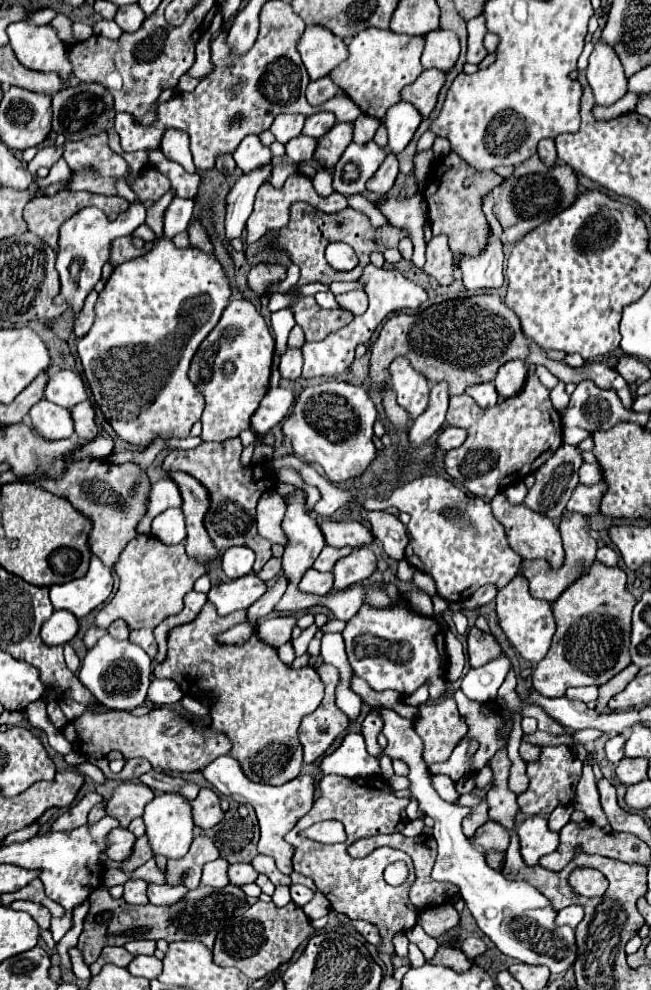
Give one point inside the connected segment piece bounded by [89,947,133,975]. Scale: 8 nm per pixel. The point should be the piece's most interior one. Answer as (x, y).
(117, 955)

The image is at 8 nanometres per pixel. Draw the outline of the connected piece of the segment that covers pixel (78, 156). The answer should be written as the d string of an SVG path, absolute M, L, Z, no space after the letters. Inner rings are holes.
M99 133L95 137L87 137L87 139L81 139L81 141L69 141L69 143L65 143L63 159L71 167L73 175L67 181L63 181L63 183L49 185L45 189L45 193L49 193L49 195L57 193L63 187L67 187L67 189L85 189L85 191L103 193L103 195L115 195L115 187L113 187L115 177L127 177L127 163L125 163L125 159L121 155L117 155L117 153L113 153L109 149L109 145L107 145L107 133ZM91 167L95 167L99 171L99 177L91 175Z

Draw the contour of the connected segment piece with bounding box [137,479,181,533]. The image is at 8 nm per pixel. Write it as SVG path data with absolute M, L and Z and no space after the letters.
M161 479L157 483L153 483L151 493L149 493L149 505L147 505L147 515L145 519L139 523L137 531L139 533L149 533L151 521L171 509L171 507L181 507L181 491L177 489L177 483L173 479Z

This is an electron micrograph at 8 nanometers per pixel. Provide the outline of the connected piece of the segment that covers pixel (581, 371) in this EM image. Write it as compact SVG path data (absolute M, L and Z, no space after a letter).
M495 293L467 297L463 301L443 301L443 305L427 307L425 311L415 315L399 313L383 325L383 329L379 331L379 337L371 345L369 377L379 387L379 393L383 397L383 409L389 423L393 425L393 429L403 431L407 423L411 421L411 417L409 413L405 413L405 409L397 405L393 397L393 389L389 389L387 385L389 365L397 357L405 357L427 379L447 381L449 395L461 395L467 389L467 385L493 381L497 375L497 369L505 365L505 361L523 359L525 363L545 365L563 383L579 383L581 379L591 379L601 389L615 389L621 401L625 403L625 407L631 409L631 403L633 403L633 395L625 379L615 369L607 367L605 363L589 363L589 365L573 369L565 361L549 361L545 357L545 351L537 343L525 339L525 335L519 329L517 315Z

